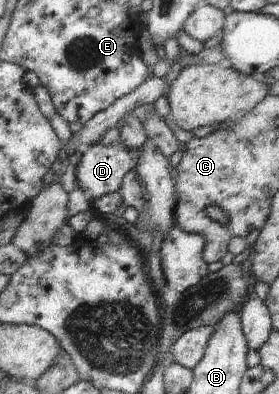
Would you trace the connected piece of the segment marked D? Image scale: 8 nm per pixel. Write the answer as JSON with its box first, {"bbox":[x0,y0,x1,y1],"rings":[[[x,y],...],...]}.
{"bbox":[76,140,142,200],"rings":[[[123,140],[105,145],[92,145],[81,154],[76,167],[76,185],[92,200],[119,192],[125,175],[138,166],[142,149],[131,151]]]}

